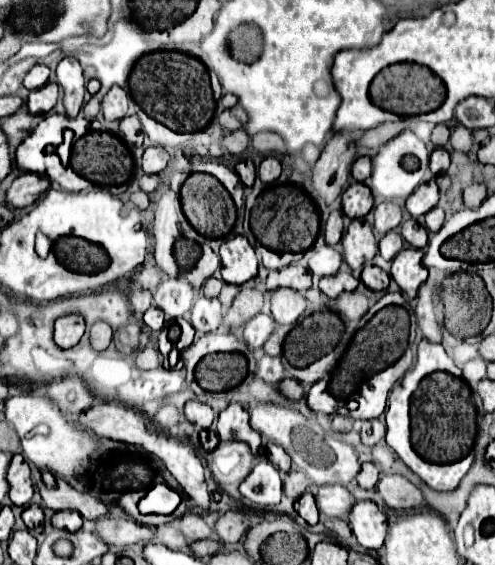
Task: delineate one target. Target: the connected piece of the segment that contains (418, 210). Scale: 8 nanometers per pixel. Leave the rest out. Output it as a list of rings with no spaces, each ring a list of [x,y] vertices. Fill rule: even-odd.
[[[431,179],[431,181],[419,185],[417,191],[413,191],[413,195],[409,195],[409,199],[405,203],[405,209],[413,217],[419,217],[419,215],[425,215],[429,209],[433,209],[437,205],[437,201],[439,201],[439,187]]]

